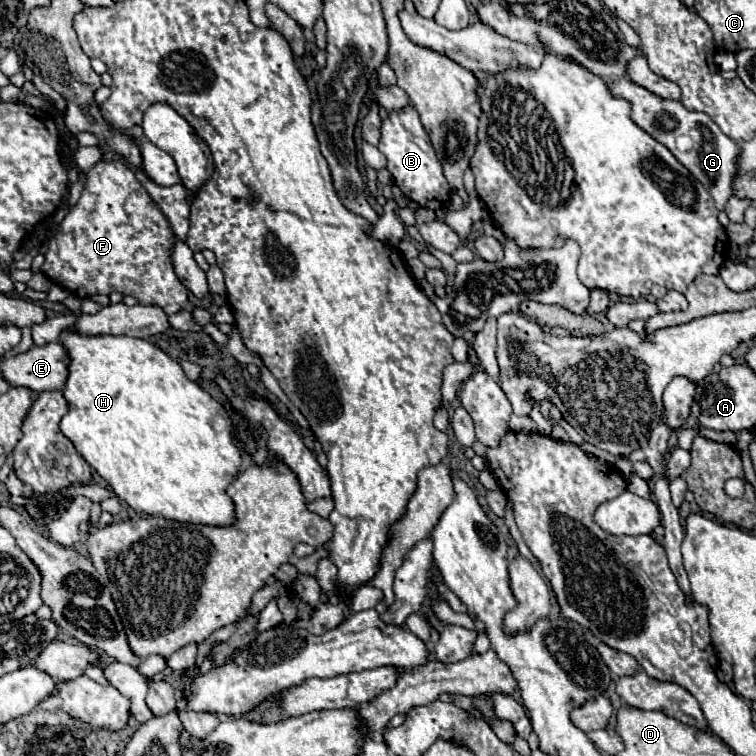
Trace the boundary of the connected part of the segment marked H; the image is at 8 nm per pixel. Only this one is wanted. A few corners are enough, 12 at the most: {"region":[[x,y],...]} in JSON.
{"region":[[62,330],[62,434],[140,514],[228,526],[234,424],[142,338]]}

